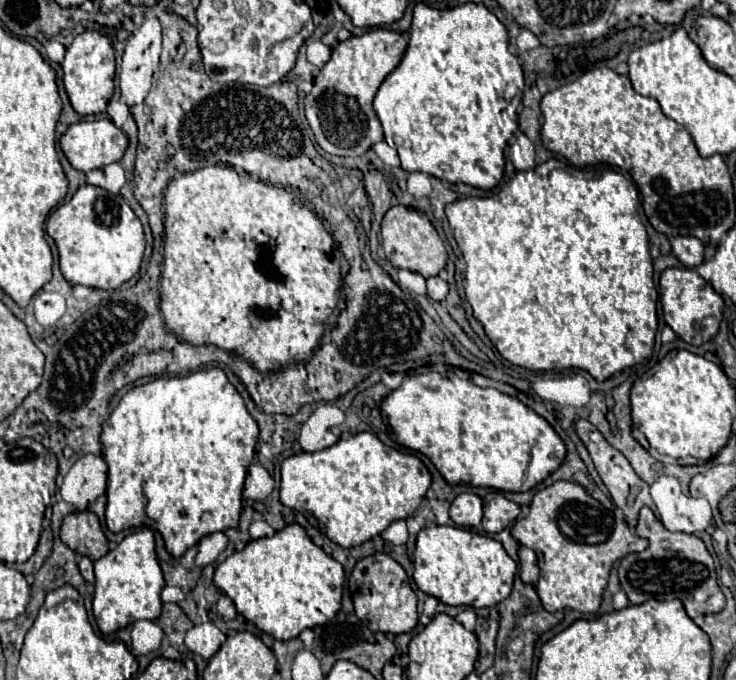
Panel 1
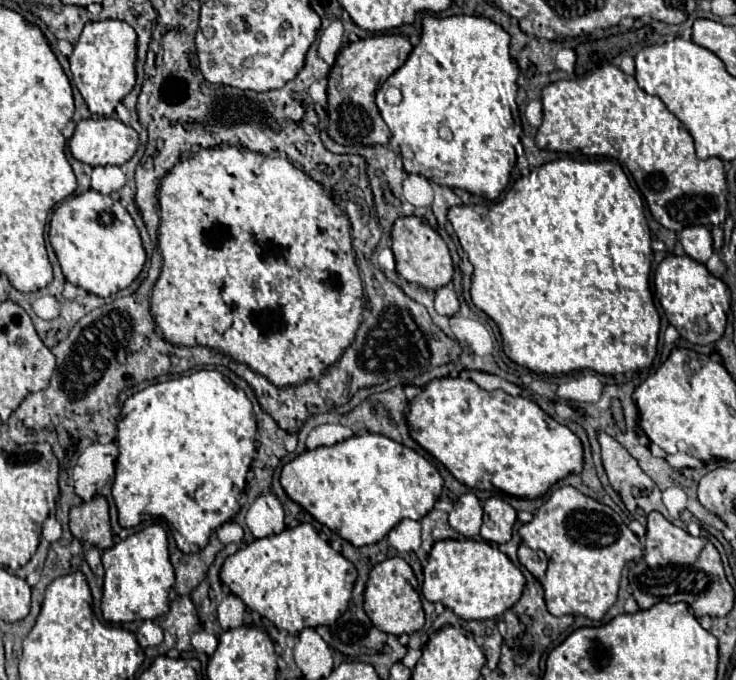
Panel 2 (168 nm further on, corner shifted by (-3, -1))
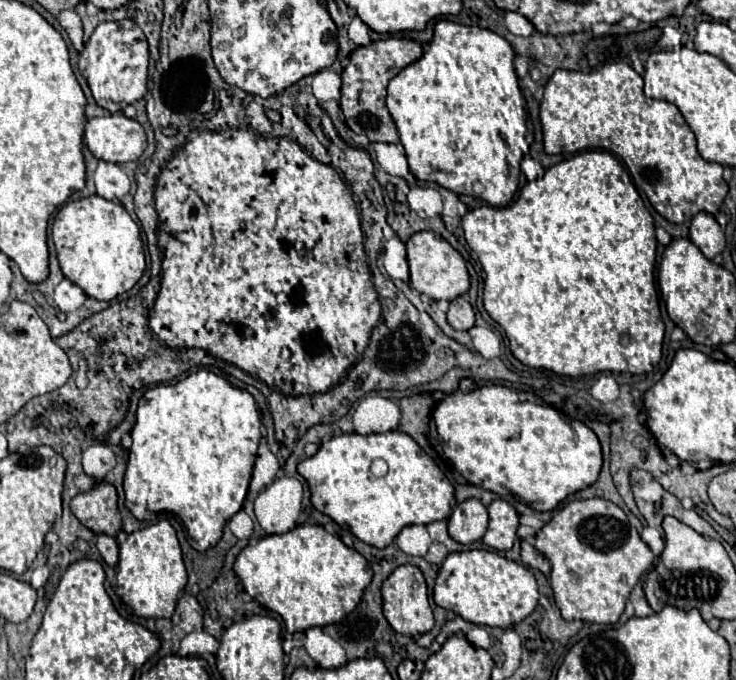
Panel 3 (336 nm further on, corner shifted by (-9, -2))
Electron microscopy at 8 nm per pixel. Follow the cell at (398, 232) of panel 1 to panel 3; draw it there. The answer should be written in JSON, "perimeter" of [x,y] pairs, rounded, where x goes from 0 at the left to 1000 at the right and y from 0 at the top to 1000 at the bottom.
{"perimeter":[[[572,340],[553,354],[553,384],[558,396],[558,422],[591,443],[615,443],[637,428],[637,399],[629,378],[588,340]]]}

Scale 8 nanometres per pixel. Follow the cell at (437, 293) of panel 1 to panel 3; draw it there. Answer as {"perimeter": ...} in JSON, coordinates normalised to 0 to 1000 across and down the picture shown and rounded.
{"perimeter":[[[624,437],[624,440],[610,446],[607,472],[615,484],[624,484],[624,487],[637,487],[645,478],[643,451],[637,449],[637,443],[632,437]]]}

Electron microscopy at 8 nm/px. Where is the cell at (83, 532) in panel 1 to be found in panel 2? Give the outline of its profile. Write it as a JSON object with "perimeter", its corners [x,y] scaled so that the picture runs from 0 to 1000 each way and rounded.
{"perimeter":[[[137,726],[96,747],[94,756],[94,779],[110,797],[121,797],[135,809],[145,809],[154,803],[154,785],[148,774],[148,747]]]}

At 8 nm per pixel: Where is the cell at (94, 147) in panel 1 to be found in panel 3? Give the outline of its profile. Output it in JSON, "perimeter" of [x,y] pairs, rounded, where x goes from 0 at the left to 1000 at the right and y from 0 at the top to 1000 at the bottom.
{"perimeter":[[[167,166],[121,175],[115,184],[115,210],[132,234],[154,240],[183,237],[200,216],[194,187]]]}

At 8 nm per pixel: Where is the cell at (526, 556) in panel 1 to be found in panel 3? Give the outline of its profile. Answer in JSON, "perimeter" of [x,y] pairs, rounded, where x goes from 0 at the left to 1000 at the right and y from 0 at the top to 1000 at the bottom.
{"perimeter":[[[708,796],[708,822],[711,822],[713,831],[719,831],[724,837],[732,837],[740,849],[746,849],[746,843],[749,843],[746,825],[716,796]]]}

